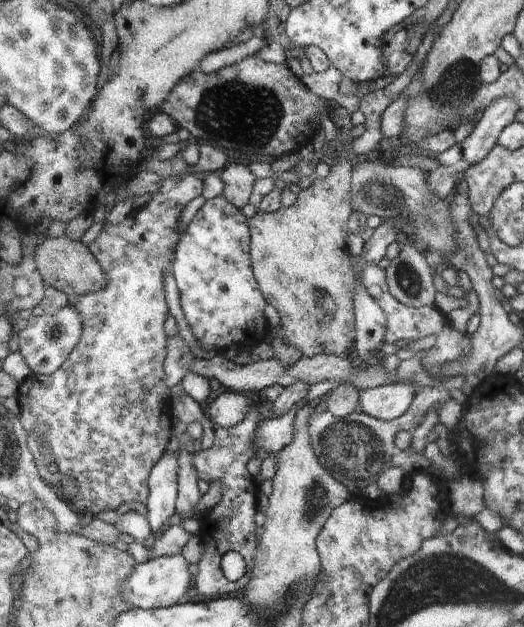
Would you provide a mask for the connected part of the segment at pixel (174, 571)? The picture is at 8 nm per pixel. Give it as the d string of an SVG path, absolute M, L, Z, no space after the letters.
M181 554L161 556L139 564L134 574L127 578L125 600L134 608L141 609L155 609L178 604L179 599L193 586L193 577L187 566L189 563Z

